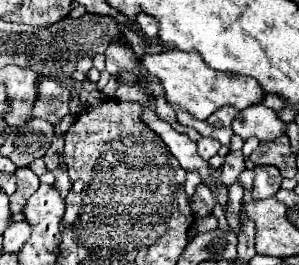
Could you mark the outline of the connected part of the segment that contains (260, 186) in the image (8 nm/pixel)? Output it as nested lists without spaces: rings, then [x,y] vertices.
[[[254,166],[254,186],[252,186],[252,198],[254,200],[264,200],[274,196],[280,190],[282,176],[276,168],[272,166]]]

